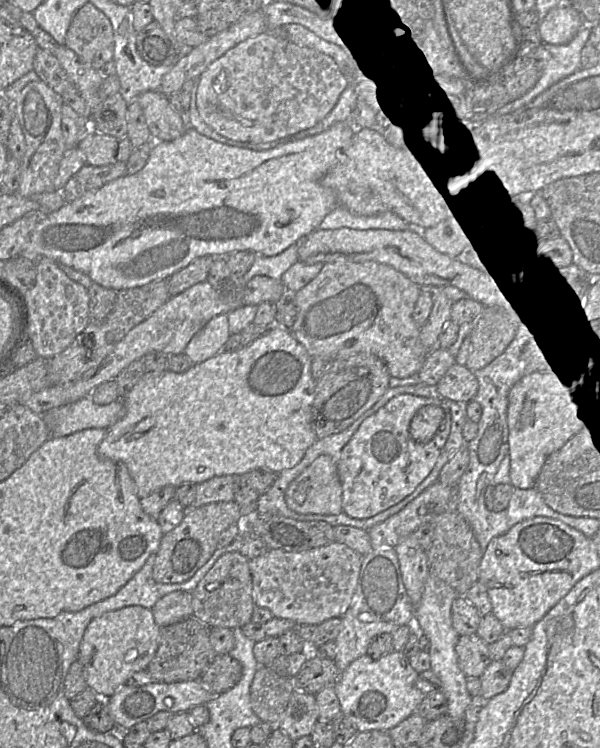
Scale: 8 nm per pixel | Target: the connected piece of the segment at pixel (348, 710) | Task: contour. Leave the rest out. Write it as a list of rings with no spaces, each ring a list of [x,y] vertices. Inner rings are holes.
[[[392,651],[380,658],[372,658],[368,654],[358,658],[340,673],[339,679],[334,685],[342,715],[351,721],[358,732],[390,731],[410,715],[416,713],[417,707],[426,696],[415,686],[418,675],[410,665],[408,657],[402,652]]]

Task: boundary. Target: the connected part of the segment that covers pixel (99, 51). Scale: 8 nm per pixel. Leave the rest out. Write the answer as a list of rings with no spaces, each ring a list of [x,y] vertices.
[[[89,1],[74,15],[65,40],[66,47],[96,70],[113,60],[114,33],[109,18]]]

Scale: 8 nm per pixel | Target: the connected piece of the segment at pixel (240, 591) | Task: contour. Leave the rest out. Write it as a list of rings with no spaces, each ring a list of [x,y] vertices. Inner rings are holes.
[[[240,552],[222,555],[191,592],[193,617],[209,627],[236,629],[252,621],[253,602],[252,575],[249,560]]]

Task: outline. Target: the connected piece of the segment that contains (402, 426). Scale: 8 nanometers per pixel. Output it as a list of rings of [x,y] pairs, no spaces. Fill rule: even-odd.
[[[400,394],[391,398],[383,407],[369,416],[359,426],[351,439],[342,449],[337,463],[342,484],[342,507],[345,514],[355,519],[368,519],[396,505],[410,495],[433,469],[451,430],[450,411],[438,397],[421,397]],[[438,405],[444,411],[444,421],[434,437],[427,443],[416,442],[409,431],[410,423],[416,412],[423,406]]]

